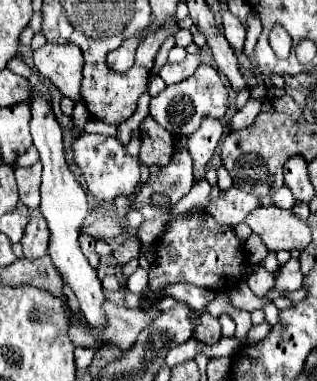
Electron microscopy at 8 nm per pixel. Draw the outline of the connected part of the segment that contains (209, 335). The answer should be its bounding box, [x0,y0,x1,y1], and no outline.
[192,313,222,345]

